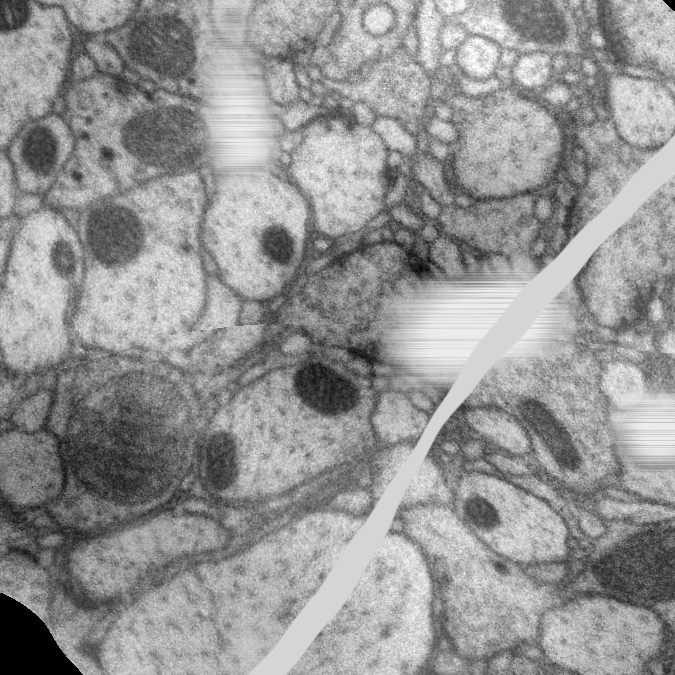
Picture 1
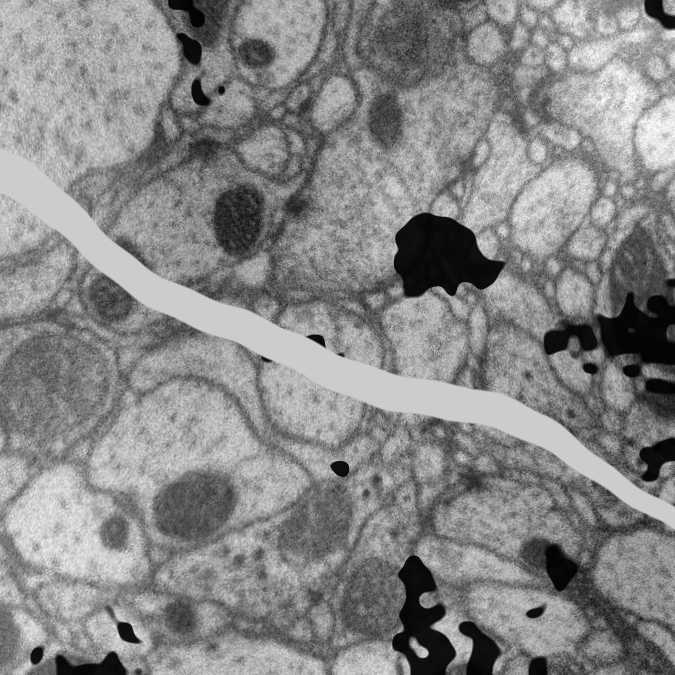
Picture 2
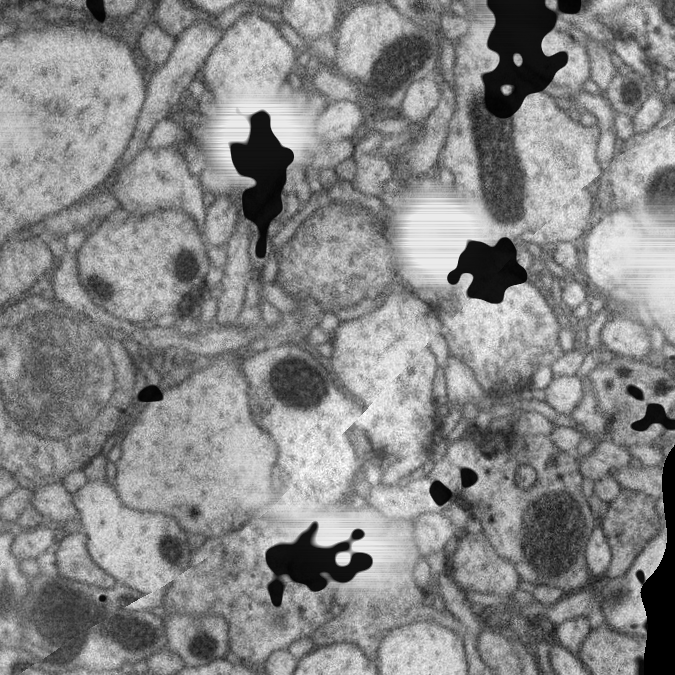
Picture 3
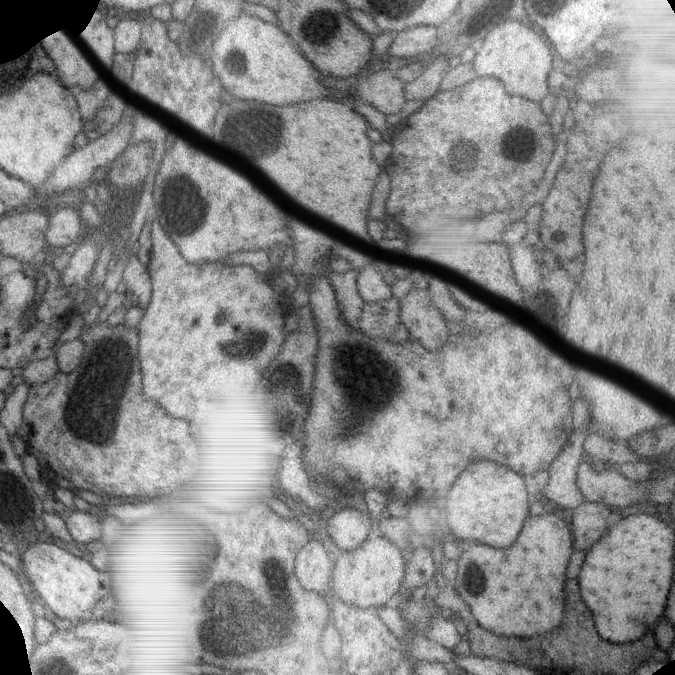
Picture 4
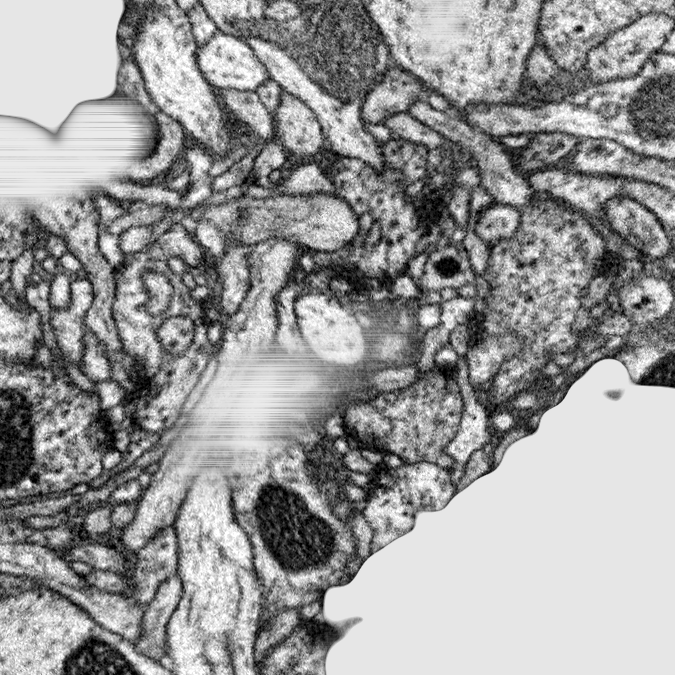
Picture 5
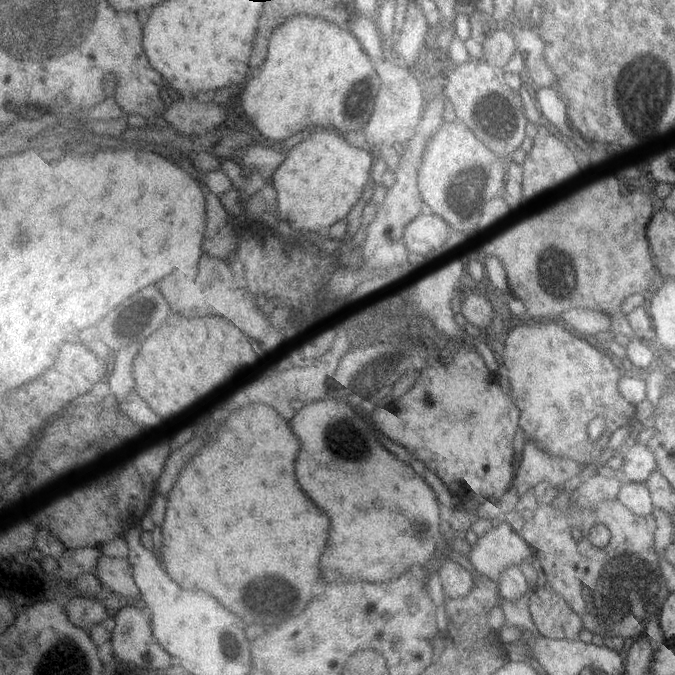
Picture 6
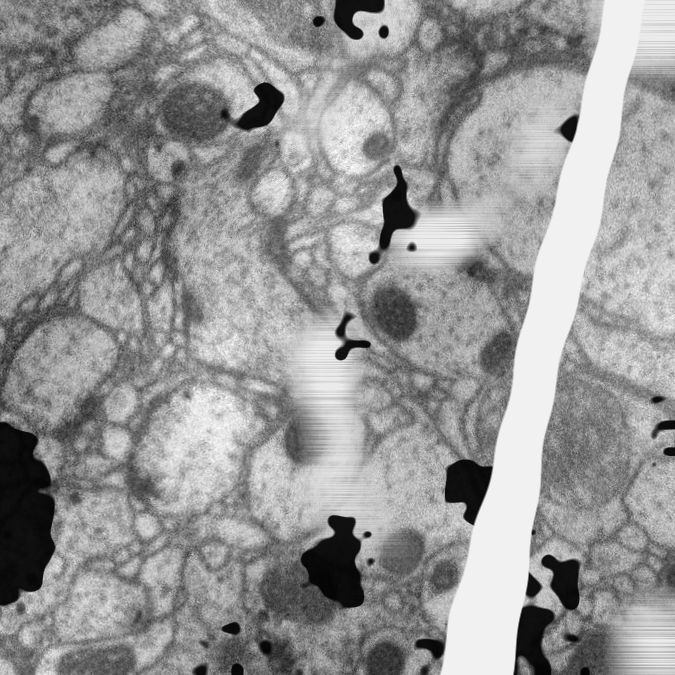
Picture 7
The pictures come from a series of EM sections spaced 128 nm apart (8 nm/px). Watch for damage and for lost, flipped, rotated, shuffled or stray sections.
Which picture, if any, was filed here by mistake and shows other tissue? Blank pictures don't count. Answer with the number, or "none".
5

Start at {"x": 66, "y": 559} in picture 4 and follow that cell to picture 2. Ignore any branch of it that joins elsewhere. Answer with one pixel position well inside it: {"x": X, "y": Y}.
{"x": 662, "y": 134}

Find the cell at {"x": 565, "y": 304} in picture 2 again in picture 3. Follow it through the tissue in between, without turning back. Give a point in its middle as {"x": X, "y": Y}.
{"x": 564, "y": 394}

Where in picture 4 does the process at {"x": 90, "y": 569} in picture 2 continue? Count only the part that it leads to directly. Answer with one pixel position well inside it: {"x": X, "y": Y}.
{"x": 254, "y": 60}

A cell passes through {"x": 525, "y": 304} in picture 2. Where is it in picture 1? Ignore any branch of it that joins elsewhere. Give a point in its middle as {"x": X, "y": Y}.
{"x": 428, "y": 21}

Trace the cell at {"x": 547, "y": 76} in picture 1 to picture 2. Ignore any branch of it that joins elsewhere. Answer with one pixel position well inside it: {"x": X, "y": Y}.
{"x": 590, "y": 243}

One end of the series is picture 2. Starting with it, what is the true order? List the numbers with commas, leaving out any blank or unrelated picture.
2, 1, 7, 3, 6, 4

